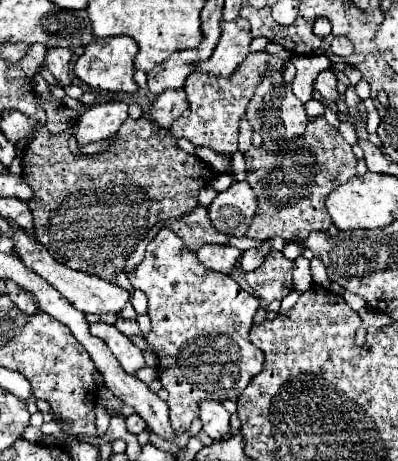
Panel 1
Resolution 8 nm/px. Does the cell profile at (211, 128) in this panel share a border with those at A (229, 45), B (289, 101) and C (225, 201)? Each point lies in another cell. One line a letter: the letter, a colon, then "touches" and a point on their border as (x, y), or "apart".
A: touches (223, 75)
B: touches (253, 91)
C: apart

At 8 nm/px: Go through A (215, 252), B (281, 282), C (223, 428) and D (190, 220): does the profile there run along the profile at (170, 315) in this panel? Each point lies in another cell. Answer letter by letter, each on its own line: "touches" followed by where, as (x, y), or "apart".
A: touches (209, 268)
B: touches (258, 298)
C: touches (206, 399)
D: touches (181, 238)

